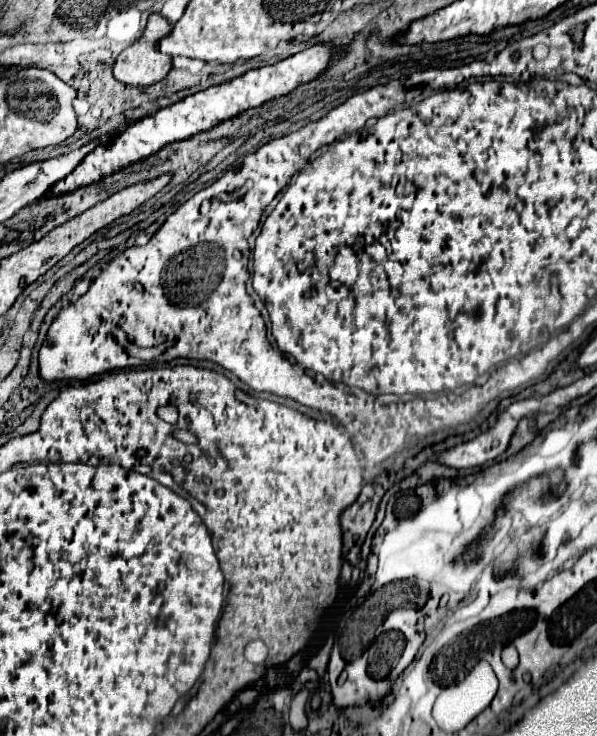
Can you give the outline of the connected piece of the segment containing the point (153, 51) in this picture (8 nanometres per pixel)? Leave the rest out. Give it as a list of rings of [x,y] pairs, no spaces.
[[[151,14],[143,36],[119,54],[113,74],[129,86],[151,86],[163,80],[171,70],[171,56],[161,54],[159,42],[171,32],[169,20],[161,14]]]

